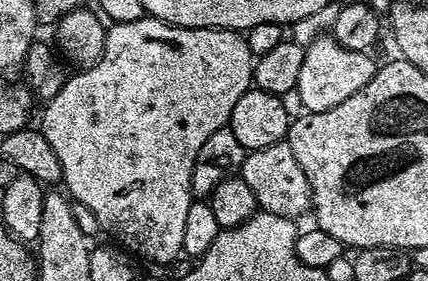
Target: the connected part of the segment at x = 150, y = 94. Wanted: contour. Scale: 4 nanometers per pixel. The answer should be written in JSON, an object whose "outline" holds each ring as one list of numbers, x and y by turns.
{"outline":[[141,17,130,22,114,22,106,29,105,47,102,56,89,69,82,69,73,78,66,77,61,91,44,103,45,111,41,114,39,129,41,134,51,144,59,164,62,166,63,186,71,195,72,201,85,205,95,214,100,229,116,240,122,247,137,249,138,259,146,258,149,262,173,262,183,254,183,227,187,220,187,208,195,200,191,188,191,176,195,168,195,160,199,156,199,148,203,148,207,136,219,128,229,125,231,108,253,86,253,63,255,55,249,47,244,33,236,30,208,30,207,28,183,28,172,26,158,18]]}

